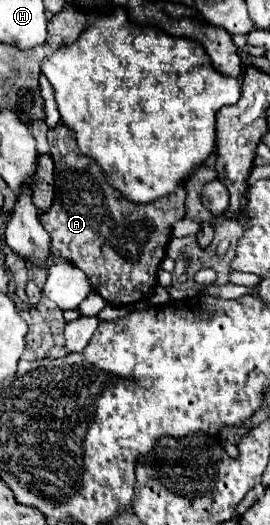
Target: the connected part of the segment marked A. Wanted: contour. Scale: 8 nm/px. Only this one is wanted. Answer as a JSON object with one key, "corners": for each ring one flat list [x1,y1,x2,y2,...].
{"corners":[[58,122,48,132,50,142,50,156,54,160,54,186,56,196,54,204,48,212,40,214,40,222,50,234,50,248,54,256,62,256,74,266,78,266,88,278,90,284,100,296,118,306,118,304,132,304,146,300,156,286,156,270,164,260,166,246,170,242,170,228,174,220,184,216,184,200,182,196,162,196,162,200,154,200,154,204,134,204,132,200,122,200,118,192,114,192,106,184,106,174,98,168,96,160,90,160,78,152,78,144,74,140,74,130,66,128,66,124]]}

